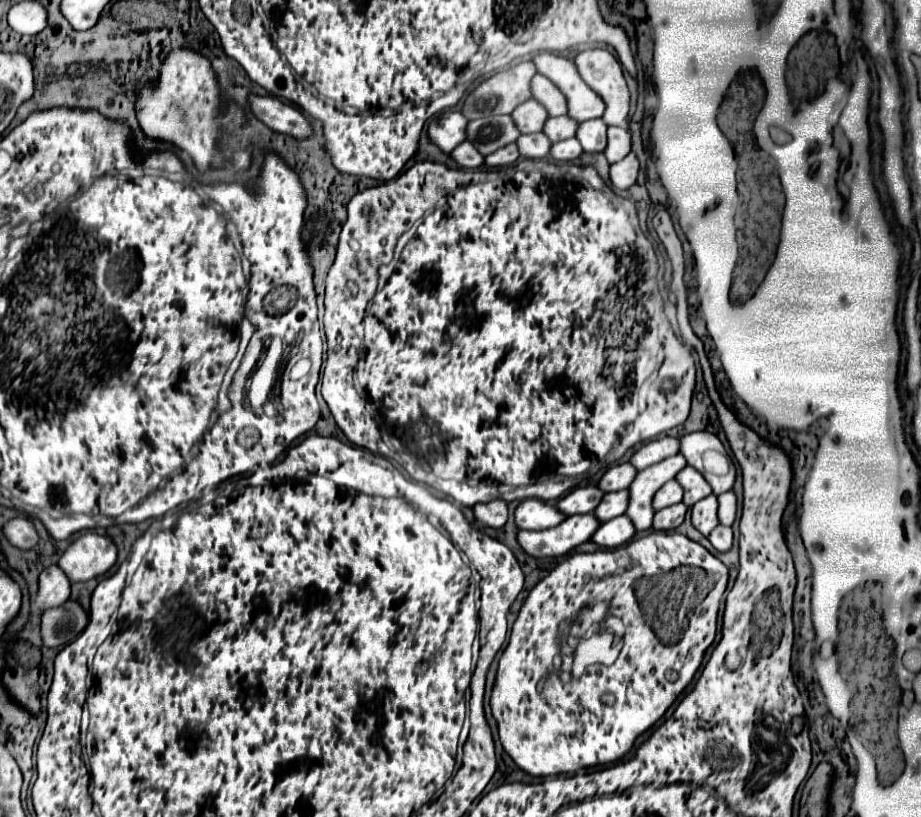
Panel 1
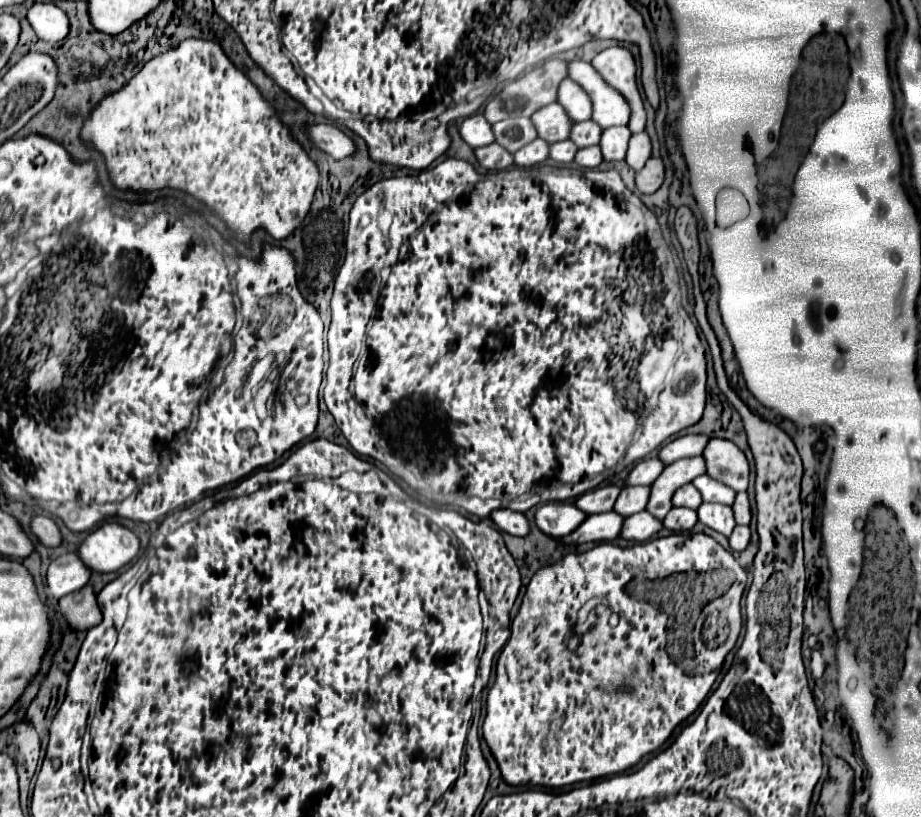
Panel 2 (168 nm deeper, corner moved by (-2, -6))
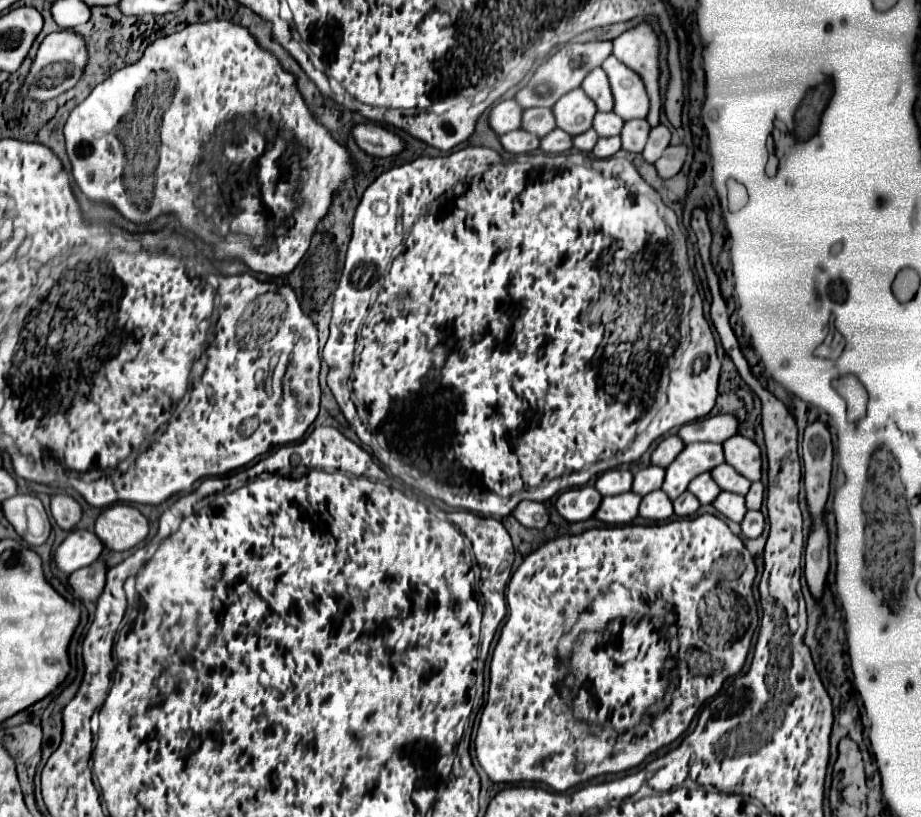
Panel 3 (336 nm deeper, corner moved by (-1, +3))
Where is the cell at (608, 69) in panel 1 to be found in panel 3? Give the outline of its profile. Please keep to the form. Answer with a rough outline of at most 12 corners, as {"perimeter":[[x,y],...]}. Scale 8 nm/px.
{"perimeter":[[642,23],[614,39],[650,95],[648,123],[660,125],[660,39]]}

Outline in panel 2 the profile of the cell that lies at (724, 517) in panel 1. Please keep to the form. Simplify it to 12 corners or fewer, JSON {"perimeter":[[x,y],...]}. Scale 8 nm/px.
{"perimeter":[[747,492],[735,496],[731,506],[737,524],[751,522]]}

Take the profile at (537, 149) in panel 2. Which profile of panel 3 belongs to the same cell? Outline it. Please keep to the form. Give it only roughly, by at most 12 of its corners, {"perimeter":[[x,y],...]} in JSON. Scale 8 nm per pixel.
{"perimeter":[[554,129],[542,139],[546,153],[566,153],[572,149],[572,137]]}

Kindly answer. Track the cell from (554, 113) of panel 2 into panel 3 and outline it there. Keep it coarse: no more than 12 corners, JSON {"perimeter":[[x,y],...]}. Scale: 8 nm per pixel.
{"perimeter":[[582,89],[552,107],[560,129],[580,135],[598,109]]}

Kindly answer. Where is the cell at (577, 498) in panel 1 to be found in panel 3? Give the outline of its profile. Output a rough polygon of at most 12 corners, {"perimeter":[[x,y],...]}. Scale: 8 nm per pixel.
{"perimeter":[[610,469],[596,479],[602,495],[630,491],[634,475],[628,469]]}

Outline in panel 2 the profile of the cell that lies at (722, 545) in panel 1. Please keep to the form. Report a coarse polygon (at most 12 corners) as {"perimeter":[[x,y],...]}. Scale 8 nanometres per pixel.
{"perimeter":[[735,526],[729,536],[733,552],[749,544],[749,526]]}

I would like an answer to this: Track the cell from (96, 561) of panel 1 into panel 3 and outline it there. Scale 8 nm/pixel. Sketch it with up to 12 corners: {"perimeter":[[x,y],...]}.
{"perimeter":[[116,503],[94,531],[108,549],[146,539],[150,523],[136,507]]}

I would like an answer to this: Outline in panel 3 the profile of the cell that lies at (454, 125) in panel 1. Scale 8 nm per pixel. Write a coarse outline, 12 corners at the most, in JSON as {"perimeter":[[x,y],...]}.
{"perimeter":[[502,101],[490,113],[498,135],[522,127],[518,101]]}

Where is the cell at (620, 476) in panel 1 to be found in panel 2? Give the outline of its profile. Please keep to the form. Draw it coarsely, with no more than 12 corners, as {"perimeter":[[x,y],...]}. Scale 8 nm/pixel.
{"perimeter":[[641,460],[625,478],[625,486],[649,486],[663,464]]}

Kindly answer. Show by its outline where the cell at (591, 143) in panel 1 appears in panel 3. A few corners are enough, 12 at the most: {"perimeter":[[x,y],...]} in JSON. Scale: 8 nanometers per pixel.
{"perimeter":[[646,119],[626,121],[622,149],[640,153],[650,135]]}

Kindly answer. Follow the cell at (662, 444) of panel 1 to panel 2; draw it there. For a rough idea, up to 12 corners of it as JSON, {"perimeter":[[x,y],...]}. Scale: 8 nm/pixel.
{"perimeter":[[687,434],[659,450],[667,466],[679,458],[699,456],[709,436]]}

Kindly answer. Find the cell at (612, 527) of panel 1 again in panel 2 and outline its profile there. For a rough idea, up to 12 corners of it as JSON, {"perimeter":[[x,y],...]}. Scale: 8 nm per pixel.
{"perimeter":[[649,512],[625,518],[619,538],[645,542],[663,524]]}

